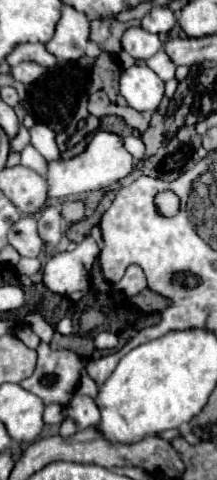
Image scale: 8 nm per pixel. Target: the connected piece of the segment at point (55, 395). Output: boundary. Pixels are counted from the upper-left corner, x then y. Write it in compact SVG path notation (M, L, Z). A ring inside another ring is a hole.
M40 343L36 351L36 371L20 385L26 387L26 391L38 395L44 405L58 403L66 407L74 397L80 381L80 371L86 367L86 361L68 349L52 351L46 343Z

